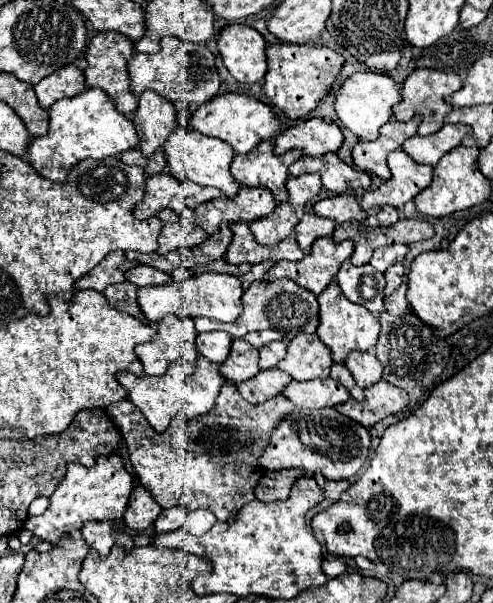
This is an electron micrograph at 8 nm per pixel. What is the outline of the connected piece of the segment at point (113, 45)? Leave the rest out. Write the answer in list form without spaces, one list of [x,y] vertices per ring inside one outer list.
[[[99,32],[97,36],[91,38],[87,52],[85,52],[87,70],[83,74],[85,74],[87,86],[93,86],[93,88],[97,86],[105,90],[109,98],[113,100],[115,108],[125,116],[131,116],[137,106],[137,96],[129,90],[129,74],[127,74],[127,60],[131,60],[133,52],[135,52],[133,42],[119,32]]]

